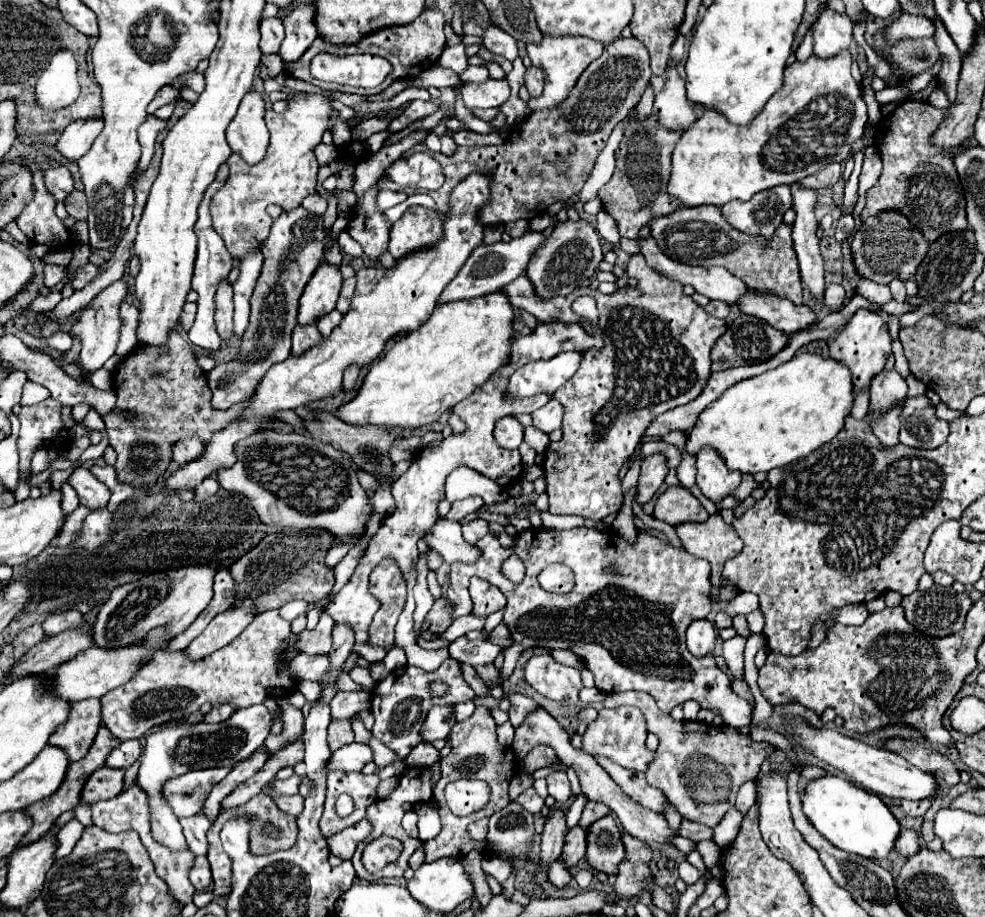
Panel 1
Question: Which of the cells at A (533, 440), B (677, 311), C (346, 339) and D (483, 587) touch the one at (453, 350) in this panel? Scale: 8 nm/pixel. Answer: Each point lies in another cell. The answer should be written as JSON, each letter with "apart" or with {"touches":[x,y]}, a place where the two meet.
{"A":"apart","B":{"touches":[508,300]},"C":{"touches":[421,323]},"D":"apart"}

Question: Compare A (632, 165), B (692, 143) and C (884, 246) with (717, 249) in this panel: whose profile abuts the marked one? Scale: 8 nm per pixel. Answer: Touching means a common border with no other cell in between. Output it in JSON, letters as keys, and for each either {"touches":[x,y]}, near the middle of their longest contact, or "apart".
{"A":{"touches":[664,215]},"B":{"touches":[701,205]},"C":"apart"}

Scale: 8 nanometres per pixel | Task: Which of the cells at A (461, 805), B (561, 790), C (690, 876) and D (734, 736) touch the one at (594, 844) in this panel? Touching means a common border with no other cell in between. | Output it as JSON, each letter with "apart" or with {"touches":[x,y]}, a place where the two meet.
{"A":"apart","B":"apart","C":"apart","D":"apart"}

